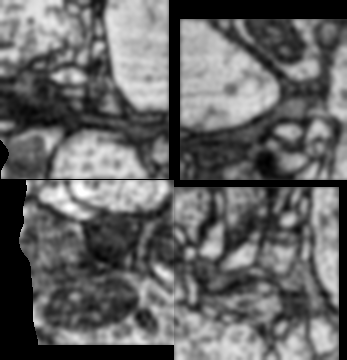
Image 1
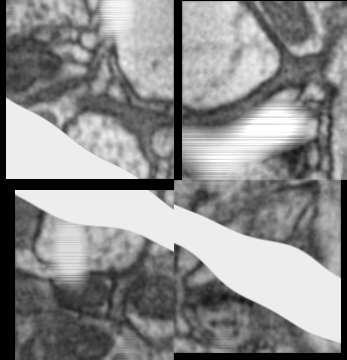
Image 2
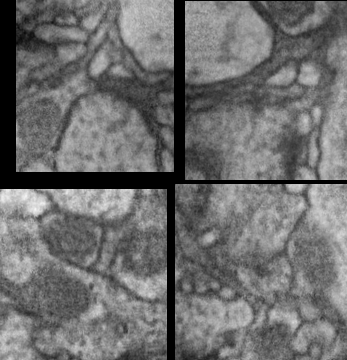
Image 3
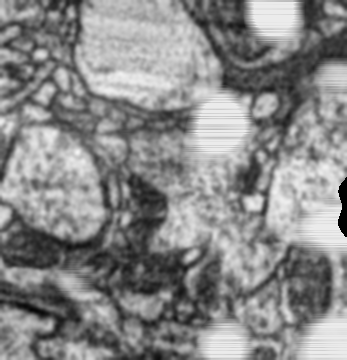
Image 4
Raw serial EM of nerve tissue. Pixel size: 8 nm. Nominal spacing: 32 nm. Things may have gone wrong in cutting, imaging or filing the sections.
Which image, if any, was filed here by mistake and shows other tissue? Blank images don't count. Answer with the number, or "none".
none

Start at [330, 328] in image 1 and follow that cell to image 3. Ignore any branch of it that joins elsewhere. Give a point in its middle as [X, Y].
[309, 312]

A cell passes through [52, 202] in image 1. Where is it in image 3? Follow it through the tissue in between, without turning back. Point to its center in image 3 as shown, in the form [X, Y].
[18, 199]

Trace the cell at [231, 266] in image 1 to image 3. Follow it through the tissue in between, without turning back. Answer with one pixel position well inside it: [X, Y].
[208, 238]

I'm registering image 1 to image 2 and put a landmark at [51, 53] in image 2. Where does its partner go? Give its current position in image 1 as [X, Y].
[46, 78]

